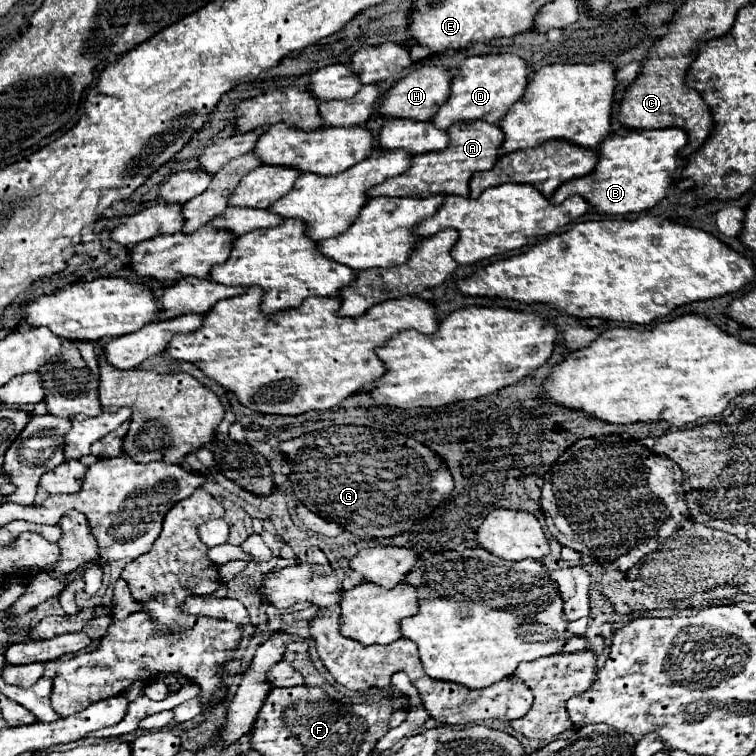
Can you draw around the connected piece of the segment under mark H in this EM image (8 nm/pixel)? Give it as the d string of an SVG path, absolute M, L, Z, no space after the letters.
M421 66L393 84L379 104L379 114L387 118L411 118L411 120L431 120L435 110L439 110L451 94L451 72L447 66Z

